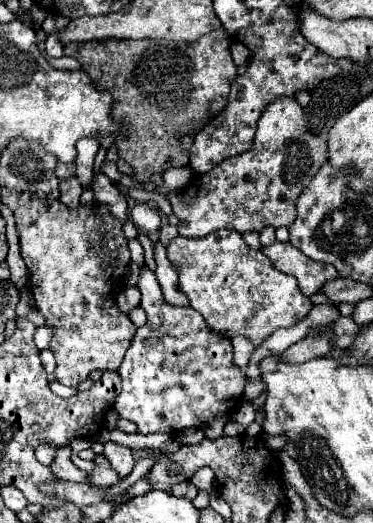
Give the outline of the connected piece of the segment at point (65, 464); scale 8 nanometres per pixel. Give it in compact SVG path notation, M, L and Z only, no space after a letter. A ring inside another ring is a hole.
M69 445L57 449L51 470L59 480L75 483L87 481L88 473L77 468L69 458Z

